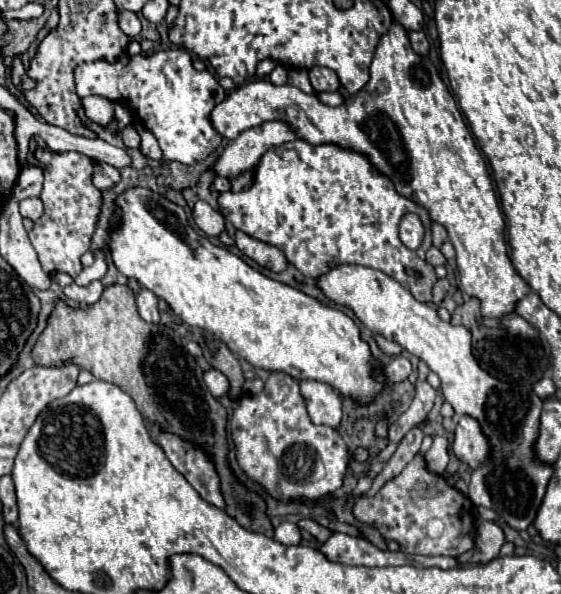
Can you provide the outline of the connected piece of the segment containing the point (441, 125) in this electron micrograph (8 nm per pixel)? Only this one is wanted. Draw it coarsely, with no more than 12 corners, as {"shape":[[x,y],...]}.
{"shape":[[393,22],[337,108],[255,78],[211,112],[365,154],[445,226],[461,290],[509,334],[531,288],[487,164]]}

